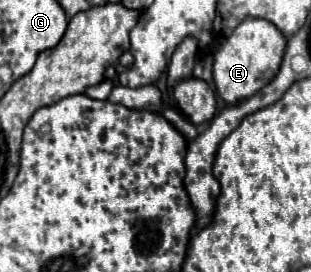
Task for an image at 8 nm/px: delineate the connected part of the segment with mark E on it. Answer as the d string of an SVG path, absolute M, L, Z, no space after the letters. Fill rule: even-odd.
M246 17L232 31L226 43L214 53L214 83L220 97L226 103L234 105L252 97L256 91L268 85L280 69L284 49L286 49L286 37L274 23L260 17Z

